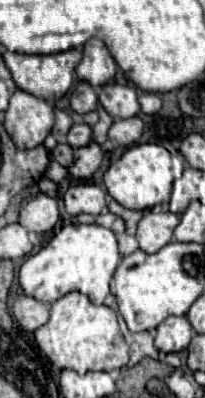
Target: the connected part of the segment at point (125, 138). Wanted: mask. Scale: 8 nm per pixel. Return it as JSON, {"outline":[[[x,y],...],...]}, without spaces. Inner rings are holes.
{"outline":[[[126,118],[126,120],[114,120],[114,124],[108,130],[108,140],[114,148],[126,148],[142,136],[142,120],[140,118]]]}

